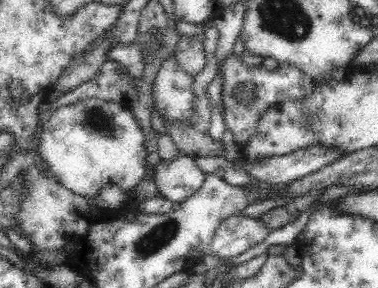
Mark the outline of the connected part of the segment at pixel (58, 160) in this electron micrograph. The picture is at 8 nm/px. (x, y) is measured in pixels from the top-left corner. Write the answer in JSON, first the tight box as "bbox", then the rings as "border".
{"bbox":[36,99,146,199],"border":[[[87,99],[59,107],[45,121],[36,156],[66,189],[94,199],[110,181],[134,191],[144,175],[146,147],[130,109],[114,102]]]}

